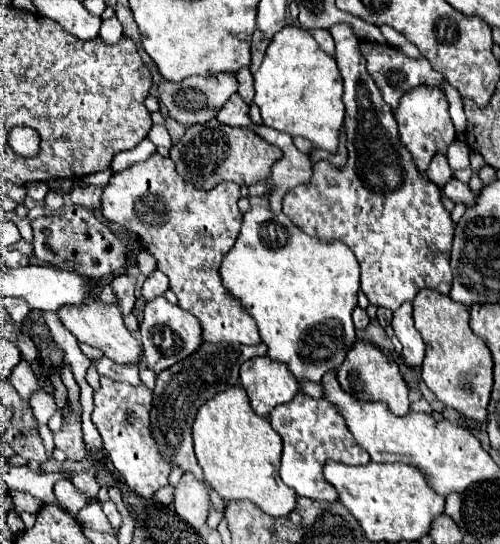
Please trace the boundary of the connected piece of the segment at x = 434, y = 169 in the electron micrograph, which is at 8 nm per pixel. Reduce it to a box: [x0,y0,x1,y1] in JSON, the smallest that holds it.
[427,154,453,188]

